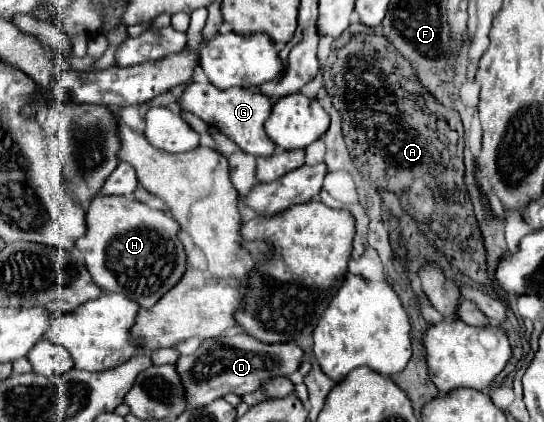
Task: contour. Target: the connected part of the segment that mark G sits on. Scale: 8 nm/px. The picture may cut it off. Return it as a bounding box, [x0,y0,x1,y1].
[176,82,276,156]

